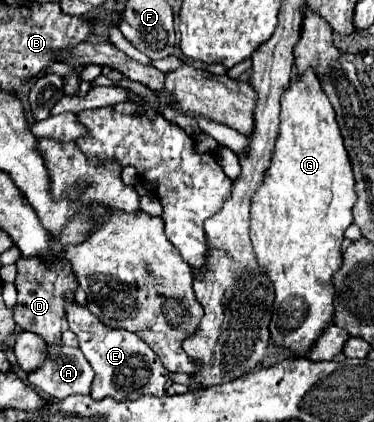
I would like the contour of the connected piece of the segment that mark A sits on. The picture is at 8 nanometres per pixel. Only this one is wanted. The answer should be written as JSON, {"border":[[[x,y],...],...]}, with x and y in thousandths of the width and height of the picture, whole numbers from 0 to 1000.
{"border":[[[158,815],[158,825],[131,820],[126,863],[78,886],[83,915],[147,948],[174,948],[190,934],[238,934],[243,900],[249,882],[222,834],[174,815]]]}

